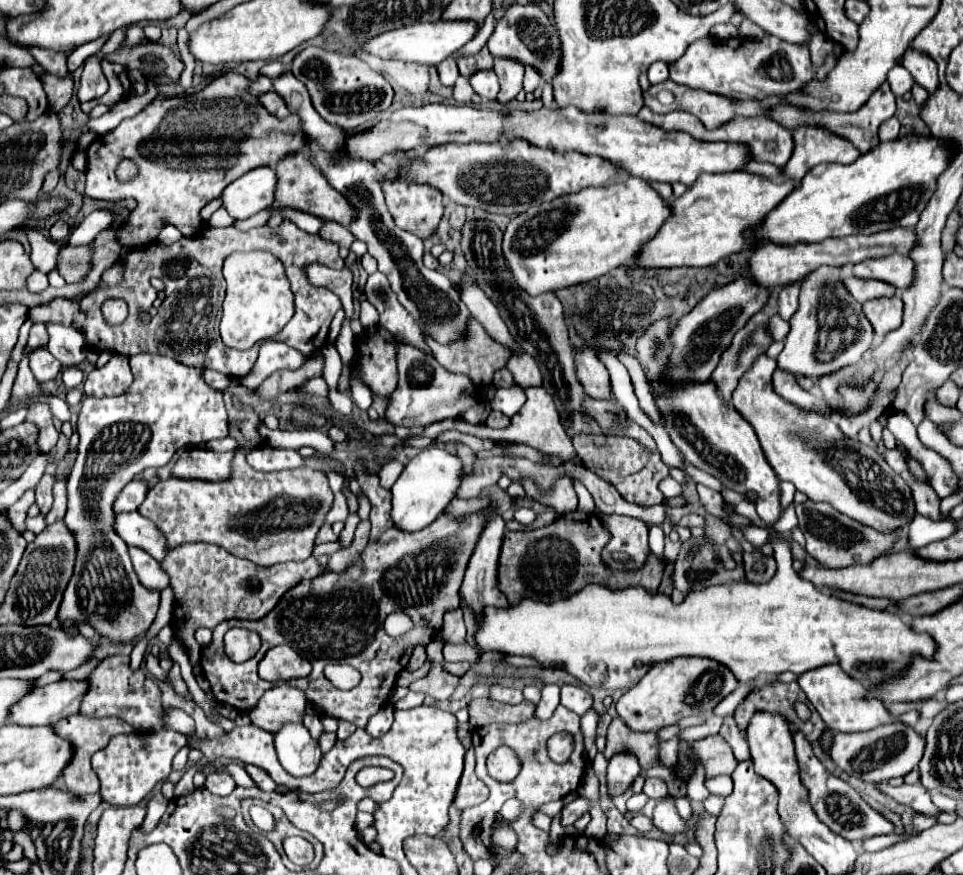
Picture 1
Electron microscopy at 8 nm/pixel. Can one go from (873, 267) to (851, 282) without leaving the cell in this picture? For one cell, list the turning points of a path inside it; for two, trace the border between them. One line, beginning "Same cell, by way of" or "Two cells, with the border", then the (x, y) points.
Two cells, with the border (849, 273), (858, 278), (889, 282), (897, 288), (899, 293)

